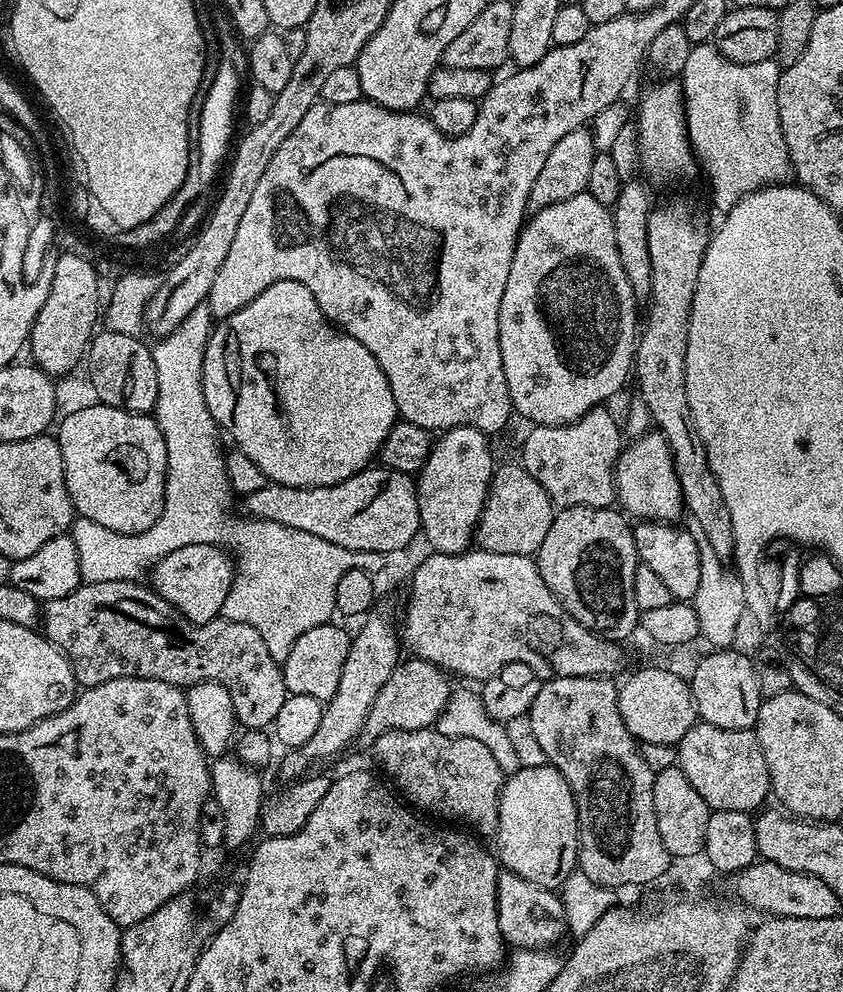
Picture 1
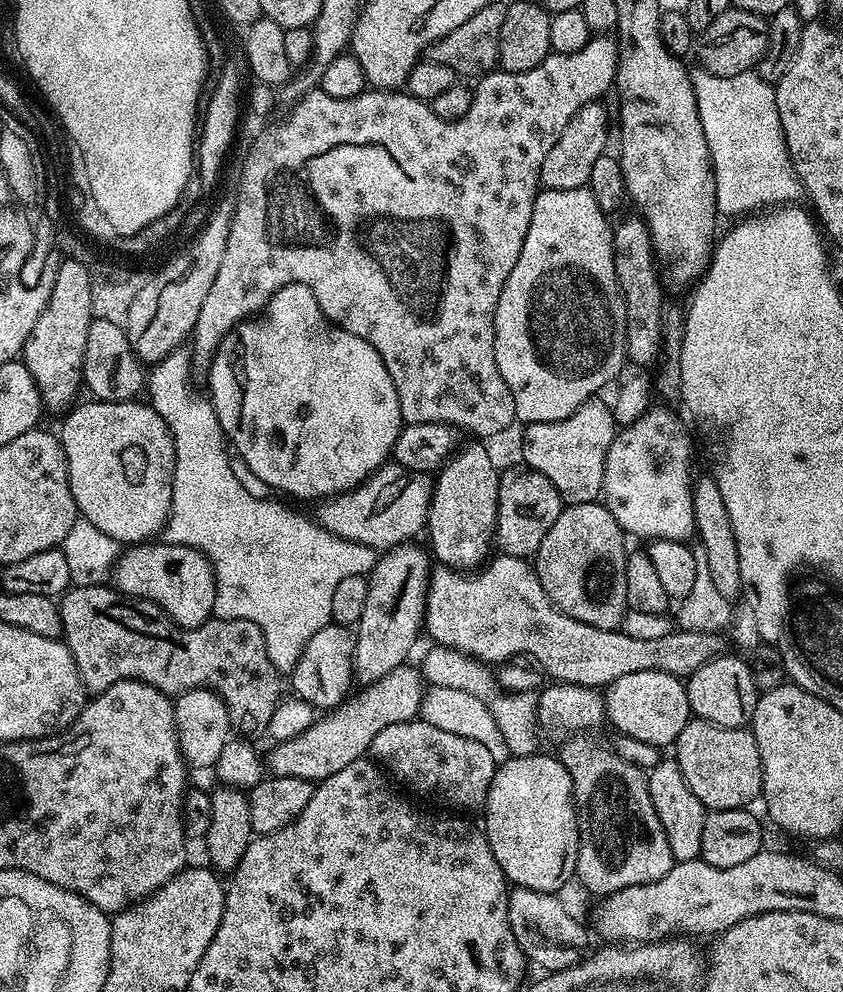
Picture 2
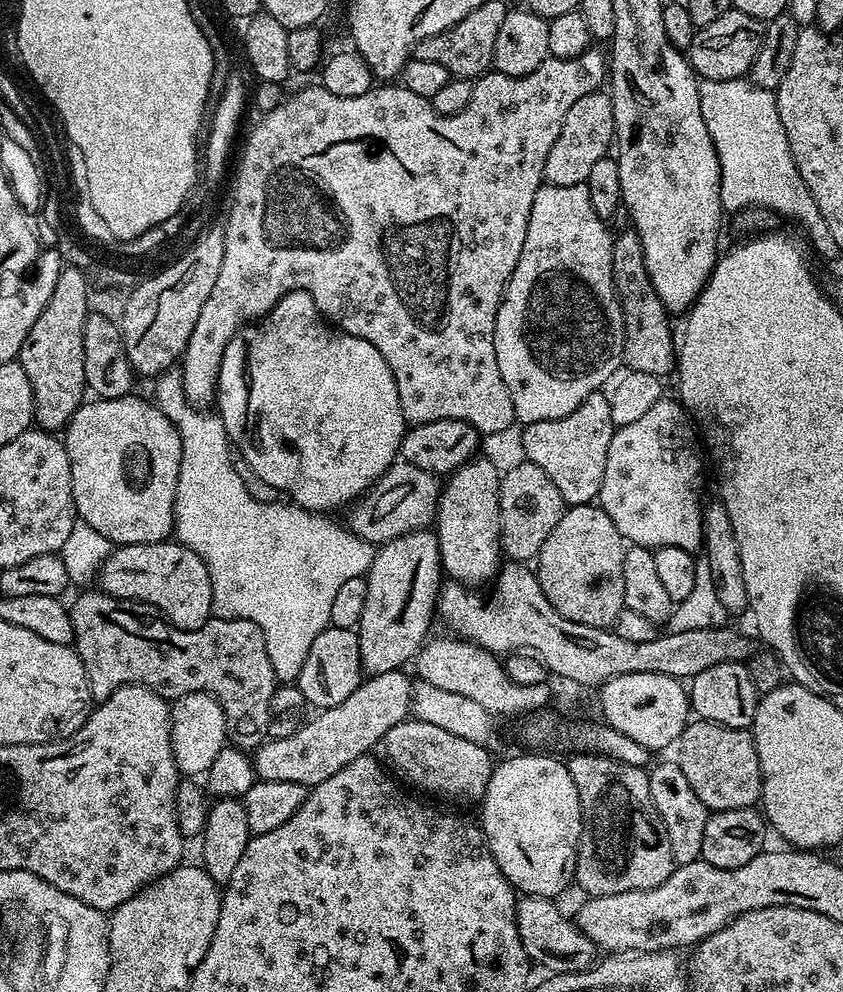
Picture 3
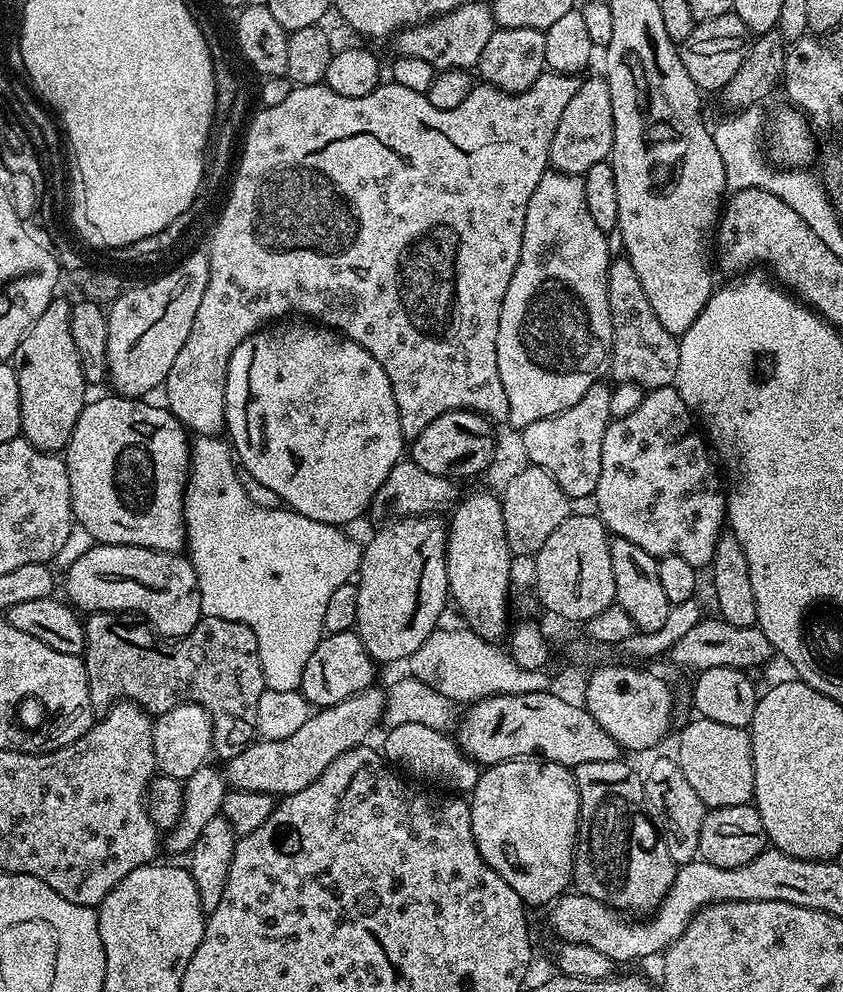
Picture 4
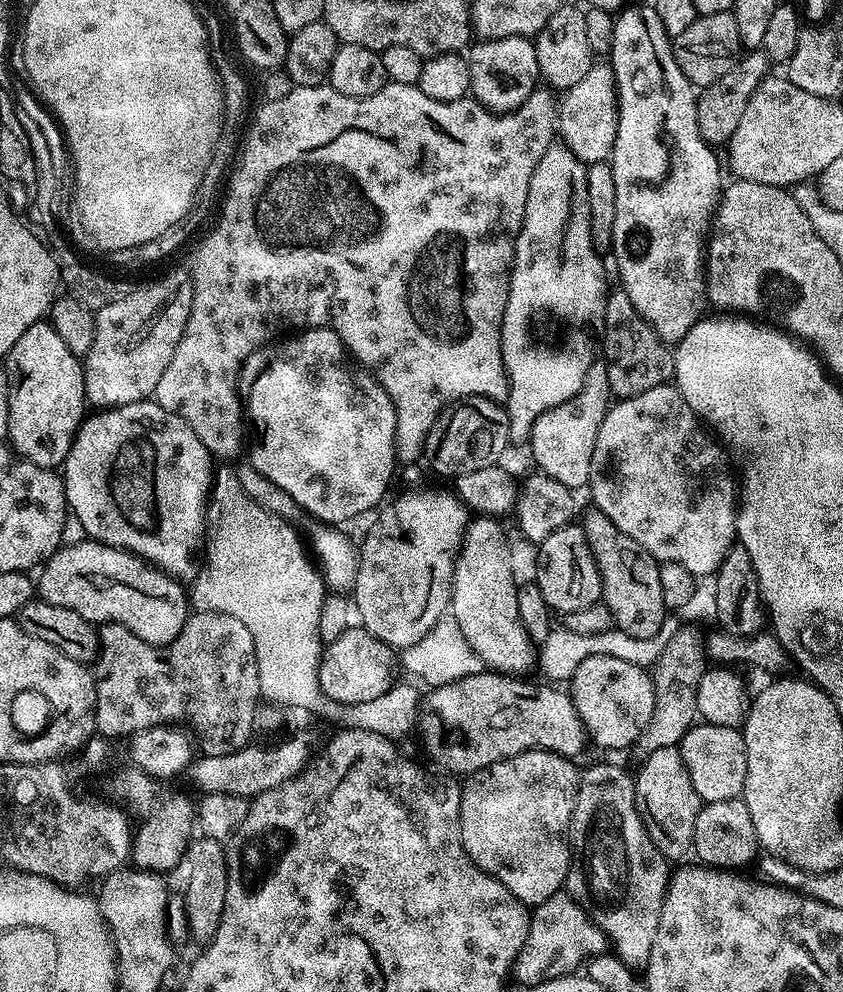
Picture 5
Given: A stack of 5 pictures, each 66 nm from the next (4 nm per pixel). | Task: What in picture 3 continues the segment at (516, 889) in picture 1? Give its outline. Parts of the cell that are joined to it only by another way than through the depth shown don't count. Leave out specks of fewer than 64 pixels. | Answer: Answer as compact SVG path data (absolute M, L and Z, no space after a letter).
M521 895L516 901L516 925L518 938L522 938L522 950L526 950L533 965L549 968L549 973L581 972L591 968L598 956L598 949L586 934L582 934L571 919L560 913L560 908L547 896Z

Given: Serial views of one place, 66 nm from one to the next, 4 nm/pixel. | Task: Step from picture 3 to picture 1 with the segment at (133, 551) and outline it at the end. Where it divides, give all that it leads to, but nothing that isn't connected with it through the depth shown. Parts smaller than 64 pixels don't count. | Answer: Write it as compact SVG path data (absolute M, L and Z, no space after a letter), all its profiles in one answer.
M187 544L157 560L151 572L151 587L162 599L177 608L191 624L205 624L222 613L222 602L226 602L226 594L232 589L234 561L215 544Z

